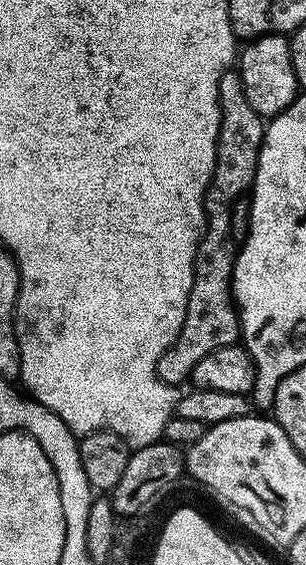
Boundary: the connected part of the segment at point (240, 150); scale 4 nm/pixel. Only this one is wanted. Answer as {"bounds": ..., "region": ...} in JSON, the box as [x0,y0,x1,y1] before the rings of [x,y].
{"bounds":[156,70,266,387],"region":[[[239,70],[225,71],[218,85],[218,97],[220,128],[216,142],[216,164],[204,198],[206,226],[196,250],[194,281],[186,305],[186,321],[182,321],[182,329],[170,349],[158,357],[156,366],[158,377],[171,387],[180,387],[184,382],[187,384],[192,378],[194,365],[198,365],[202,357],[214,353],[214,349],[233,346],[240,339],[240,316],[232,297],[232,270],[238,243],[231,235],[231,213],[238,197],[245,195],[256,179],[256,166],[266,123],[246,98]]]}

